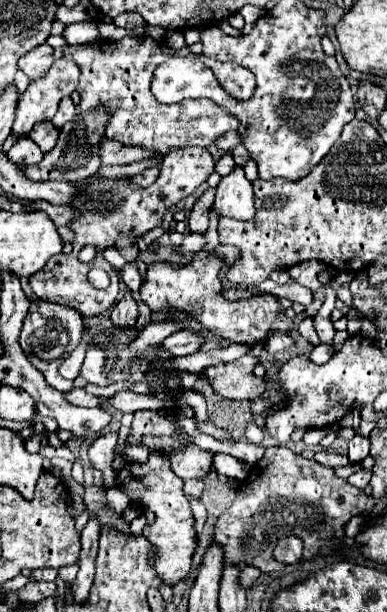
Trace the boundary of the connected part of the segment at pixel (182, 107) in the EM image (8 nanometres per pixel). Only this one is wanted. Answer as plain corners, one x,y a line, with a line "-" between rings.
127,35
121,41
101,41
99,49
93,47
65,47
65,57
73,59
75,63
79,63
81,67
81,87
77,87
77,91
81,91
81,101
77,105
77,109
81,113
85,111
93,111
103,107
109,113
109,121
107,121
107,137
115,139
127,147
145,147
145,149
153,149
161,155
167,155
169,149
173,147
209,147
217,137
225,135
227,131
237,131
239,123
235,115
229,115
227,111
221,111
221,107
217,103
213,103
211,99
185,99
177,105
161,105
157,103
157,99
151,95
151,75
155,71
155,67
159,63
163,63
169,55
187,55
191,57
193,53
189,51
189,47
185,45
183,49
175,51
171,49
165,41
157,41
149,35
143,37
133,37

